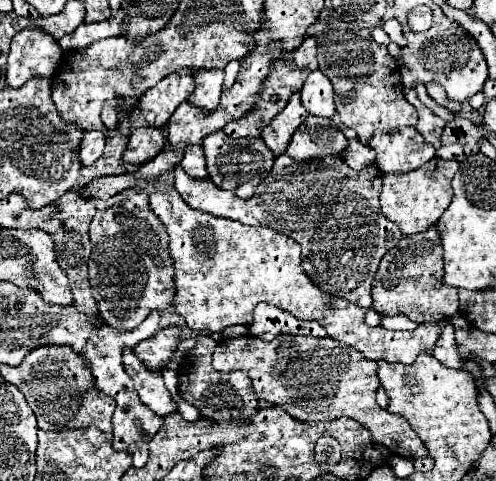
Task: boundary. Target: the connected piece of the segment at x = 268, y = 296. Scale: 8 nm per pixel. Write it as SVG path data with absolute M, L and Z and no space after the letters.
M172 185L148 191L150 207L168 229L170 255L174 259L174 307L194 331L214 333L230 325L252 323L256 303L274 303L298 319L318 321L330 337L352 345L366 359L386 359L390 363L414 363L420 351L432 351L442 327L450 323L444 317L436 323L420 323L416 331L388 331L370 327L364 321L364 309L334 295L324 295L300 267L300 245L276 233L270 227L248 227L226 217L214 217L204 211L194 211L184 203Z

